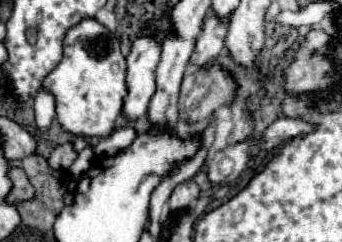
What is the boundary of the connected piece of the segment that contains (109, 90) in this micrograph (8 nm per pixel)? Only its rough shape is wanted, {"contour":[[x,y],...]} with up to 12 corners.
{"contour":[[97,19],[67,31],[45,77],[57,119],[111,135],[127,95],[119,39]]}

